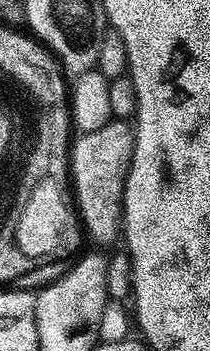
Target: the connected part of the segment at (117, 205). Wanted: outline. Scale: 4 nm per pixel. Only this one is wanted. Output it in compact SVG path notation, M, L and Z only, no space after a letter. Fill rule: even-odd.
M127 120L107 122L97 132L79 134L70 143L70 181L75 184L73 202L79 205L79 218L95 242L107 246L120 241L123 225L123 189L133 160L135 131Z

